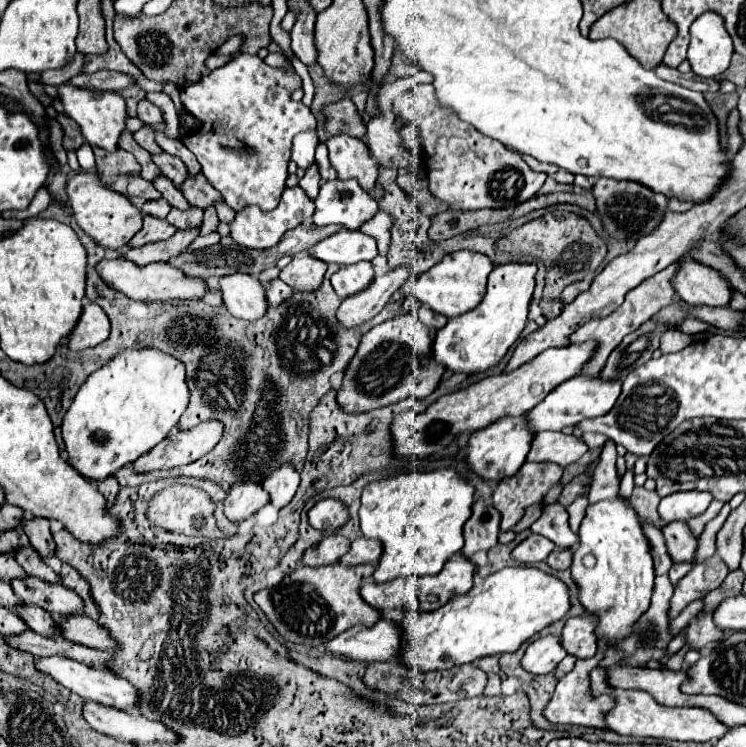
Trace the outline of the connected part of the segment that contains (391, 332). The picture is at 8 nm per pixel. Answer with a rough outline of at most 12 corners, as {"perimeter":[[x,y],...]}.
{"perimeter":[[416,313],[370,329],[338,403],[364,413],[440,383]]}

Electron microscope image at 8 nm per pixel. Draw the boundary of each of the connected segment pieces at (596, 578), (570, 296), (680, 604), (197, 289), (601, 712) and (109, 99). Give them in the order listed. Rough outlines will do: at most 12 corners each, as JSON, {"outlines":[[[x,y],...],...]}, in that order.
{"outlines":[[[628,501],[588,507],[572,579],[598,641],[650,605],[654,567]],[[588,281],[572,283],[562,291],[560,301],[572,303],[588,289]],[[716,555],[694,563],[676,583],[668,617],[722,585],[728,567]],[[104,259],[100,277],[134,301],[202,299],[204,279],[170,263]],[[606,643],[592,659],[576,661],[558,685],[544,717],[554,725],[608,729],[615,702],[594,697],[586,665],[598,665]],[[60,85],[60,101],[92,147],[116,151],[120,93]]]}

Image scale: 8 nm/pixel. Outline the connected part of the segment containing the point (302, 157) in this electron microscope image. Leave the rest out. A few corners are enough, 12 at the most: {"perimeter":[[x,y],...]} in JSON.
{"perimeter":[[316,131],[294,137],[292,161],[300,169],[314,165],[318,145]]}

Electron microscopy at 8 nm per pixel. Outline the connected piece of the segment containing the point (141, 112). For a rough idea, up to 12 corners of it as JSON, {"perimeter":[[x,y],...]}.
{"perimeter":[[148,101],[138,103],[138,119],[150,125],[164,121]]}

